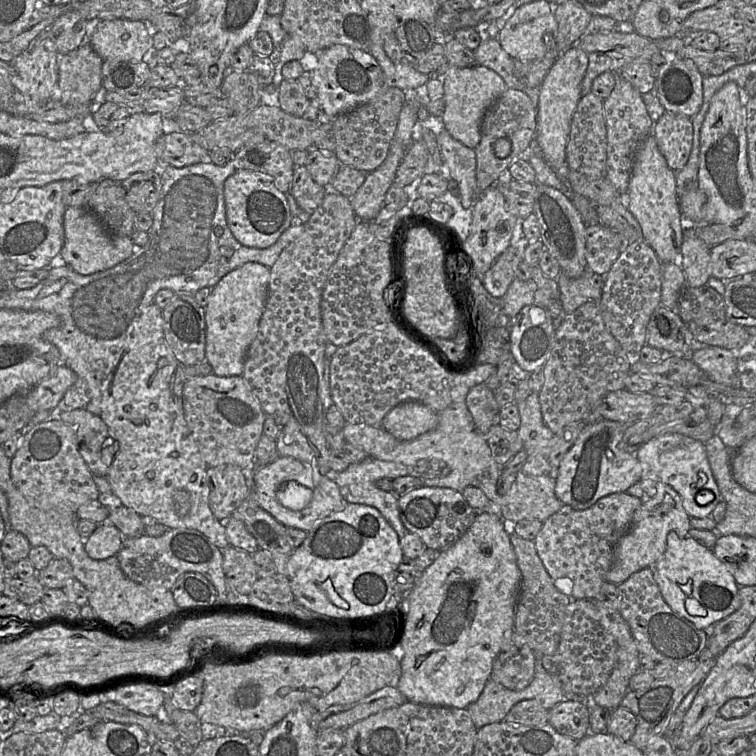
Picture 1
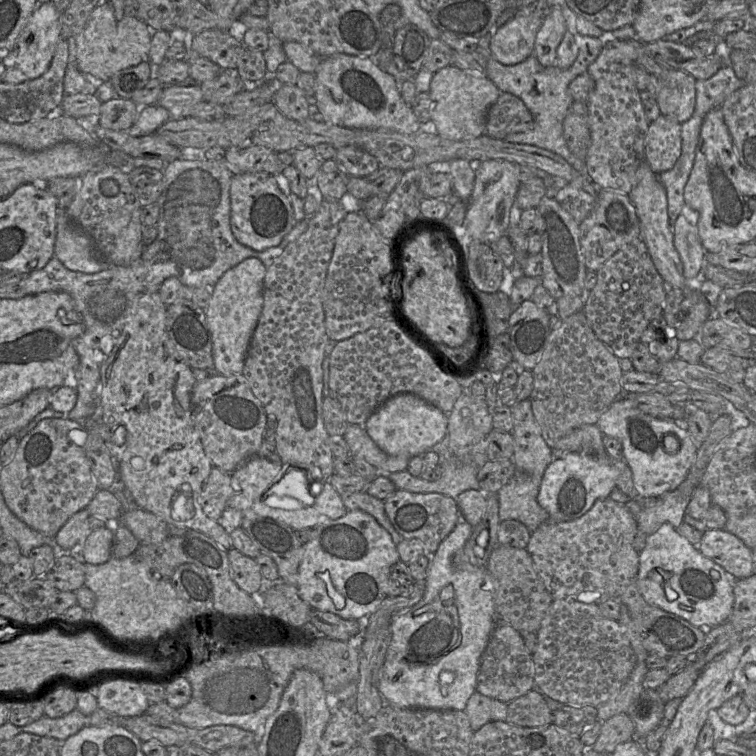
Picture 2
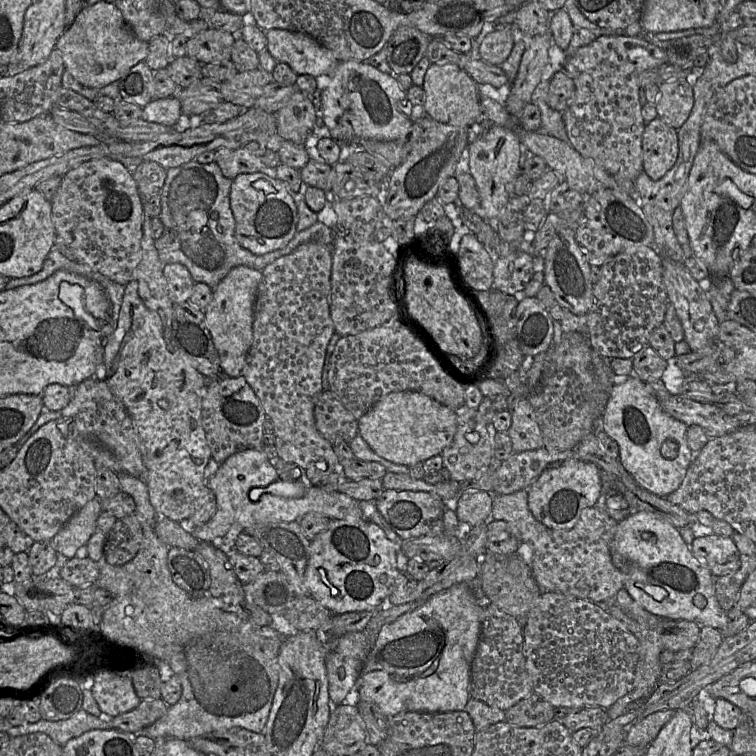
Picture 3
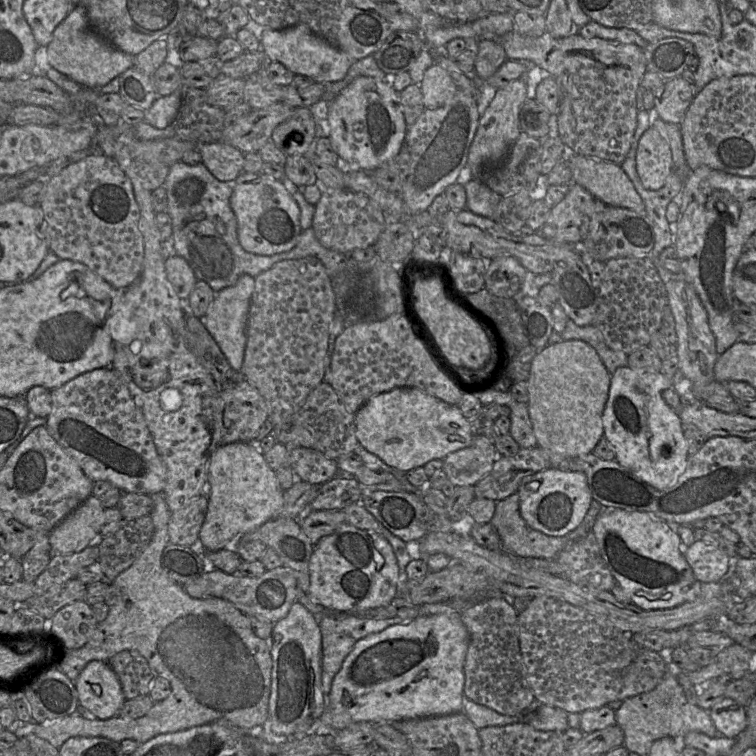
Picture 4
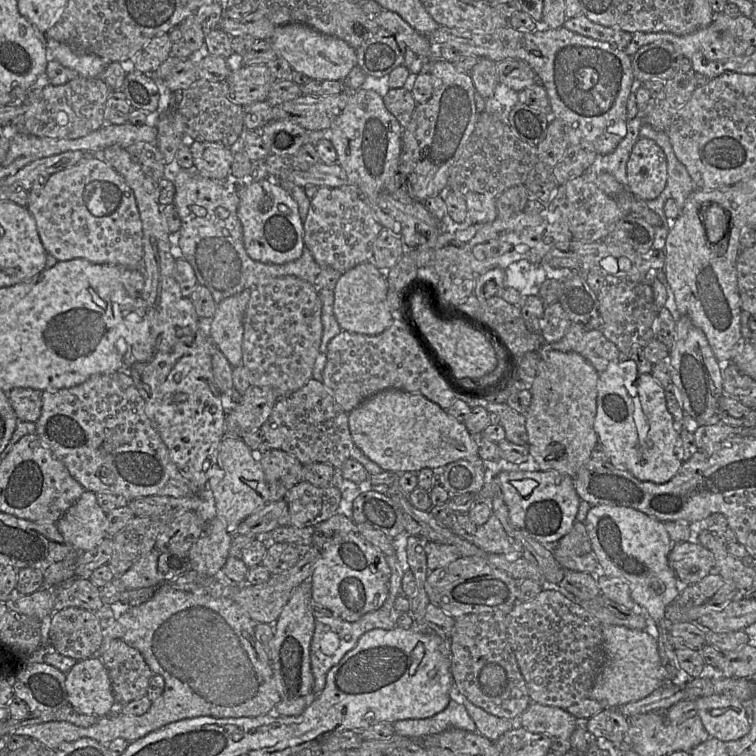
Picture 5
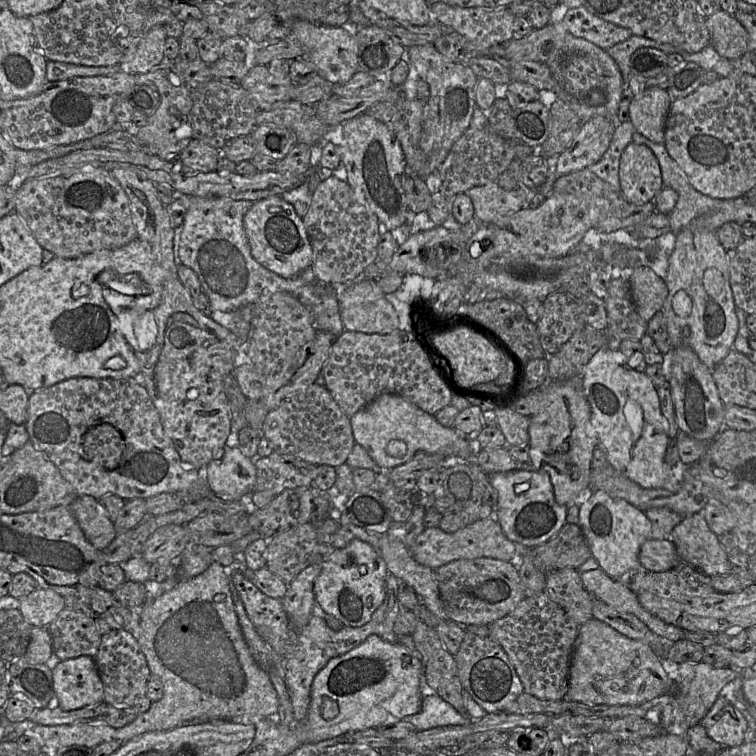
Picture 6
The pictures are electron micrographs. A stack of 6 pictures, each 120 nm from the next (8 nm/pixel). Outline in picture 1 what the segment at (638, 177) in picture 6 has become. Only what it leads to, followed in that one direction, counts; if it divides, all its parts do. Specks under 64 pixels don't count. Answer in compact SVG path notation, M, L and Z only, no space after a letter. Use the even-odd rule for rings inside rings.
M668 113L653 124L652 135L670 169L680 171L689 159L693 142L692 117Z

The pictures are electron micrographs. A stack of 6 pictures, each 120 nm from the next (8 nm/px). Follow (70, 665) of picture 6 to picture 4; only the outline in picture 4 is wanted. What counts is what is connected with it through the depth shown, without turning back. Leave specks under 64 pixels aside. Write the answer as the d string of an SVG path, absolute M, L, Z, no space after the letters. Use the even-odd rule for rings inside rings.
M89 662L75 681L78 703L105 720L117 716L126 701L121 683L107 662Z

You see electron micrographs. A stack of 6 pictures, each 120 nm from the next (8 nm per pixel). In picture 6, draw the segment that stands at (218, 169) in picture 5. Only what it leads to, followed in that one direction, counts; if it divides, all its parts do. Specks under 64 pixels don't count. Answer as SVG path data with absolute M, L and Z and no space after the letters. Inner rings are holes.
M193 138L187 146L182 149L180 153L180 161L175 162L183 162L188 168L193 170L202 171L202 172L210 172L218 170L218 156L219 151L223 149L218 149L217 147L201 140L199 138Z

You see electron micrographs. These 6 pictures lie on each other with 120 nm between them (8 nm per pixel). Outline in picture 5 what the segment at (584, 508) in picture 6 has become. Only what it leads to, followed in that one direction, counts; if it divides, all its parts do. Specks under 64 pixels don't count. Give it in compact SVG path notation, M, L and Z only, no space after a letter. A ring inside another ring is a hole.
M594 505L584 521L592 551L603 573L628 585L634 602L657 623L664 624L665 612L681 594L682 586L669 564L673 542L664 523L634 508Z

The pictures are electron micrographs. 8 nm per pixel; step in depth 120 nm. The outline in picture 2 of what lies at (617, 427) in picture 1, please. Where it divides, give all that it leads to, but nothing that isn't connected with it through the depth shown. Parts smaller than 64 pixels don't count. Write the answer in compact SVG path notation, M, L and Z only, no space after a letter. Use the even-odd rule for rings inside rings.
M569 452L563 457L554 458L539 485L537 501L544 508L551 518L561 521L571 521L585 514L598 499L608 498L616 488L619 470L612 463L611 459L599 459L589 452Z

